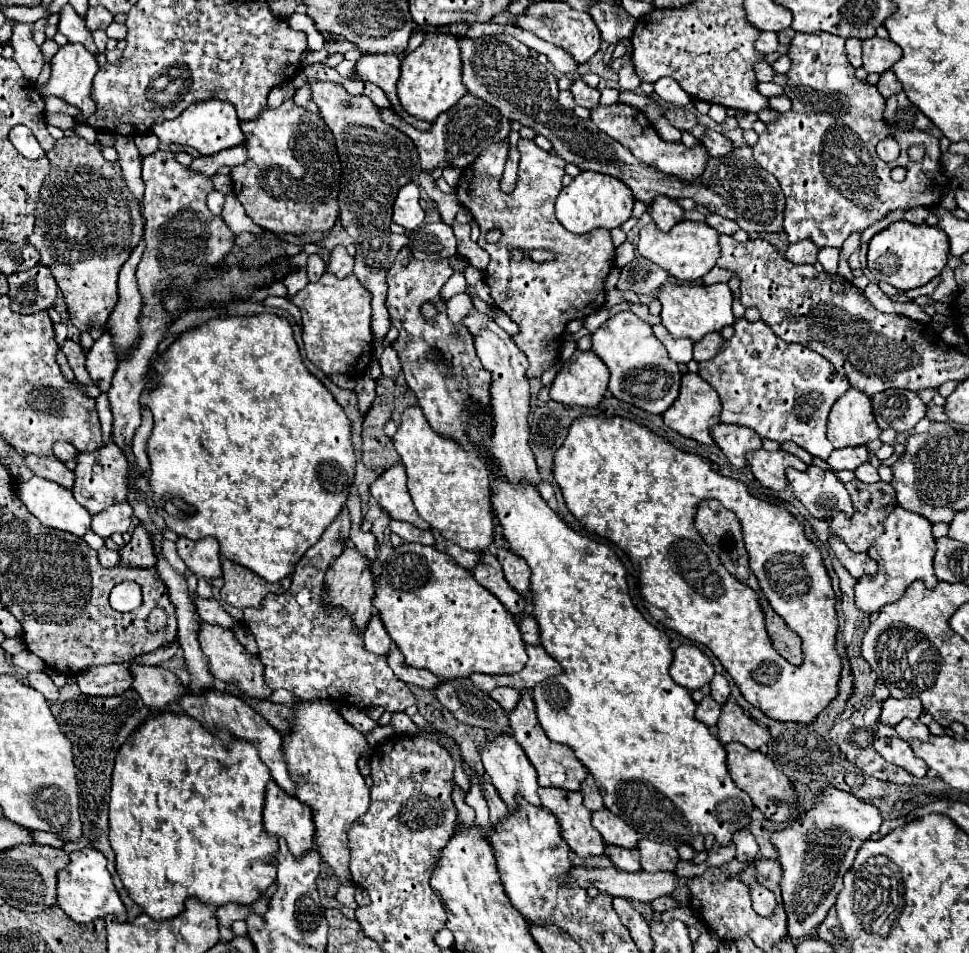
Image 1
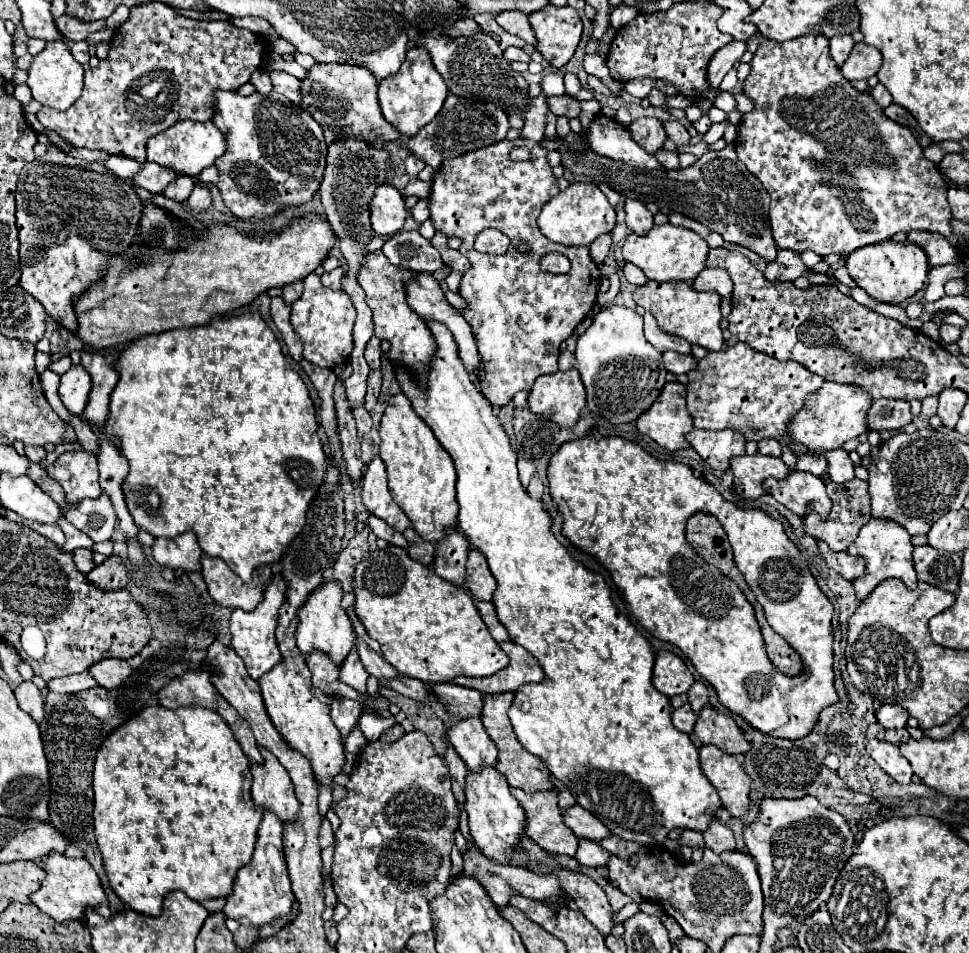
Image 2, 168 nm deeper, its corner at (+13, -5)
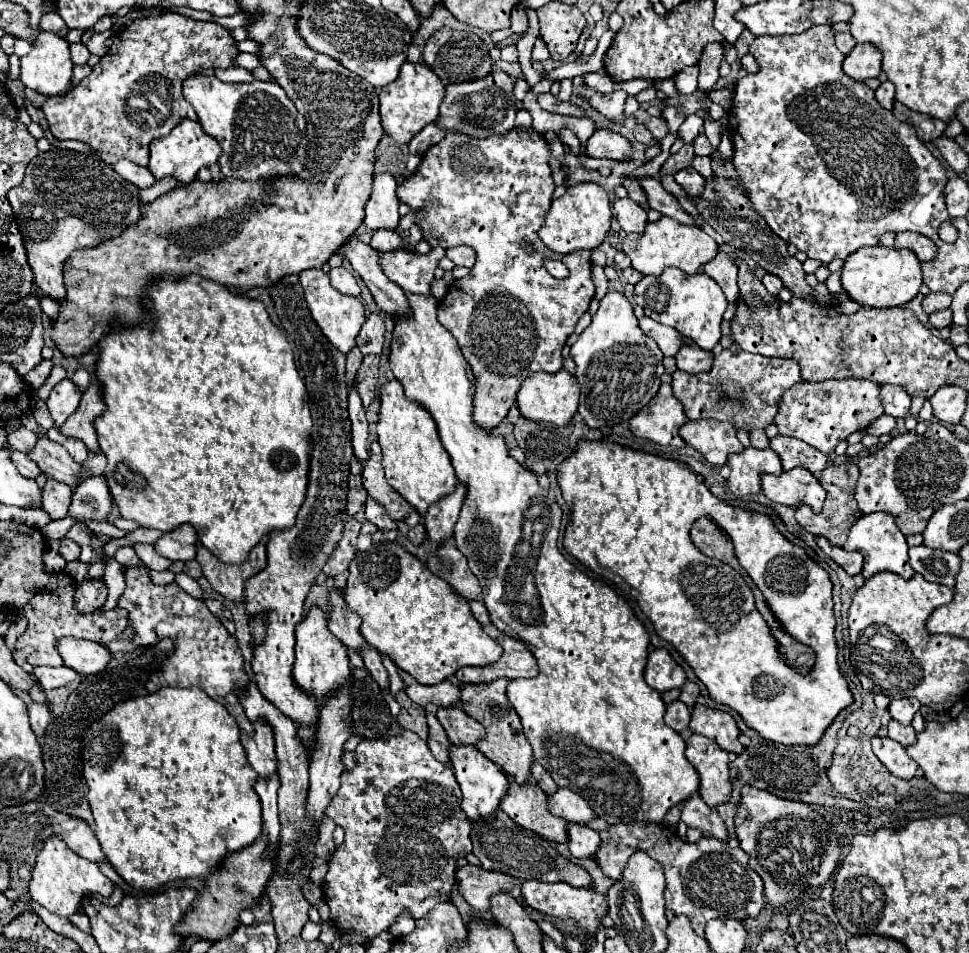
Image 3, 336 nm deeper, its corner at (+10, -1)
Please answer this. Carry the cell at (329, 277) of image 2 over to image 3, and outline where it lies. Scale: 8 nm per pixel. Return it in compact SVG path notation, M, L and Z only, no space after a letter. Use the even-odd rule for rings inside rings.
M343 266L339 268L331 268L329 270L329 278L331 278L331 286L343 294L349 294L349 296L359 296L359 286L357 286L357 280L353 278L351 272L347 272Z

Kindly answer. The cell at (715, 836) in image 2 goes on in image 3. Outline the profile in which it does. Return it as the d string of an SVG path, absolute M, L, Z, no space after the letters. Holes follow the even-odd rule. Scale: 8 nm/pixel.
M699 794L691 796L691 800L683 802L683 806L681 806L681 820L689 828L699 828L703 834L709 834L709 836L725 840L725 842L729 840L727 826L721 820L719 812L715 808L709 808Z

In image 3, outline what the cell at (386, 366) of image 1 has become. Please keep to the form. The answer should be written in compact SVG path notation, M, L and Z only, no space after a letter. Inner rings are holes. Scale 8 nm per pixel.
M373 312L367 322L363 324L359 336L357 336L357 346L359 350L369 356L369 354L381 354L381 348L383 348L383 334L385 334L385 328L383 328L383 318L379 312Z

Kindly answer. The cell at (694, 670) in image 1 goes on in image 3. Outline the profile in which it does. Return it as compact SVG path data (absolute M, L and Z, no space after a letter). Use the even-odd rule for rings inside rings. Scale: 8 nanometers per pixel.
M655 648L649 652L645 680L657 692L667 692L673 688L681 688L687 676L685 670L671 658L671 654L665 648Z

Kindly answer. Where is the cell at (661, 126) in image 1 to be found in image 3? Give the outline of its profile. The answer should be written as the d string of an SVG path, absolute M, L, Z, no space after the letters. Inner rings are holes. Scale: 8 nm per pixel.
M683 168L675 174L677 184L681 184L683 190L687 190L693 196L699 196L703 190L703 176L699 172L695 172L693 168Z

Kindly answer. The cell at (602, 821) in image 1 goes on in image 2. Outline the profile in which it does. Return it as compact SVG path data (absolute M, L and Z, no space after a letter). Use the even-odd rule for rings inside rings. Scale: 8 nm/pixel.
M574 804L572 808L568 808L564 814L564 824L578 836L578 838L588 838L588 840L602 840L606 838L610 832L608 828L604 828L604 824L600 824L600 820L596 820L596 816L592 816L586 808L580 808L578 804Z

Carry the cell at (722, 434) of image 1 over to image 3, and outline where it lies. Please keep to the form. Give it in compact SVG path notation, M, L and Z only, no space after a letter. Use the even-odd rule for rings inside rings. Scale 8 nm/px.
M697 420L687 422L681 428L681 438L699 450L707 462L715 466L725 466L727 456L733 452L741 452L743 446L737 440L737 430L733 424L719 420Z

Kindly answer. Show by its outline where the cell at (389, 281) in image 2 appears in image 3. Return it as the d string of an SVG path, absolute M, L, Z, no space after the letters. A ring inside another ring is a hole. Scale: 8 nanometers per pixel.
M349 238L349 242L341 248L341 254L351 262L353 270L363 278L365 286L371 290L375 304L379 306L381 312L391 314L395 318L411 314L411 306L405 292L385 276L379 264L379 252L373 246L363 244L357 238Z

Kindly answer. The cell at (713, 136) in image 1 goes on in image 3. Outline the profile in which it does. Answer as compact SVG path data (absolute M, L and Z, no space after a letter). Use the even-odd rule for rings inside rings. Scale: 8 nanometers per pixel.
M639 110L635 116L637 116L637 122L645 124L651 130L651 134L653 134L655 140L663 140L669 134L667 120L663 116L649 116L645 110Z

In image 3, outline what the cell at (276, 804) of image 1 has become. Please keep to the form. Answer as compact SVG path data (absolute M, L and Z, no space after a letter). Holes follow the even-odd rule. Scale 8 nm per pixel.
M253 724L253 726L255 736L253 738L241 736L241 744L247 752L247 760L253 766L253 770L261 778L271 778L273 774L277 774L277 758L271 728L267 728L267 724Z

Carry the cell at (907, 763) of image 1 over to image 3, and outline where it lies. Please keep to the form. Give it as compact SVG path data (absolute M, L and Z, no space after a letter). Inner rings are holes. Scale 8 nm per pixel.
M871 738L871 746L873 746L873 754L887 766L887 770L903 780L911 780L915 776L917 770L917 762L913 762L905 748L891 740L891 738Z

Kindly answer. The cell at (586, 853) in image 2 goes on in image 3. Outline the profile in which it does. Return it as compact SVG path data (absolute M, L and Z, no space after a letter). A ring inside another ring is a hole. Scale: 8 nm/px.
M567 824L569 834L569 850L575 858L593 858L599 850L599 834L583 824Z

